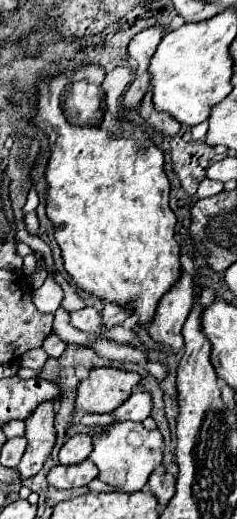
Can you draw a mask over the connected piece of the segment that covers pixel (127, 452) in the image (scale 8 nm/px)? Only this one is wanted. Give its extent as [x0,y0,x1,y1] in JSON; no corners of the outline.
[88,421,164,493]

